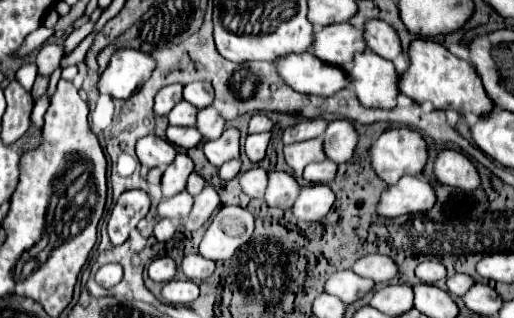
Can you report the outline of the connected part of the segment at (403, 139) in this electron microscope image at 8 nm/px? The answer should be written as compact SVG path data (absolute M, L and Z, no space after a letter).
M408 127L390 129L370 149L372 167L380 179L394 185L404 175L420 175L428 161L424 137Z

